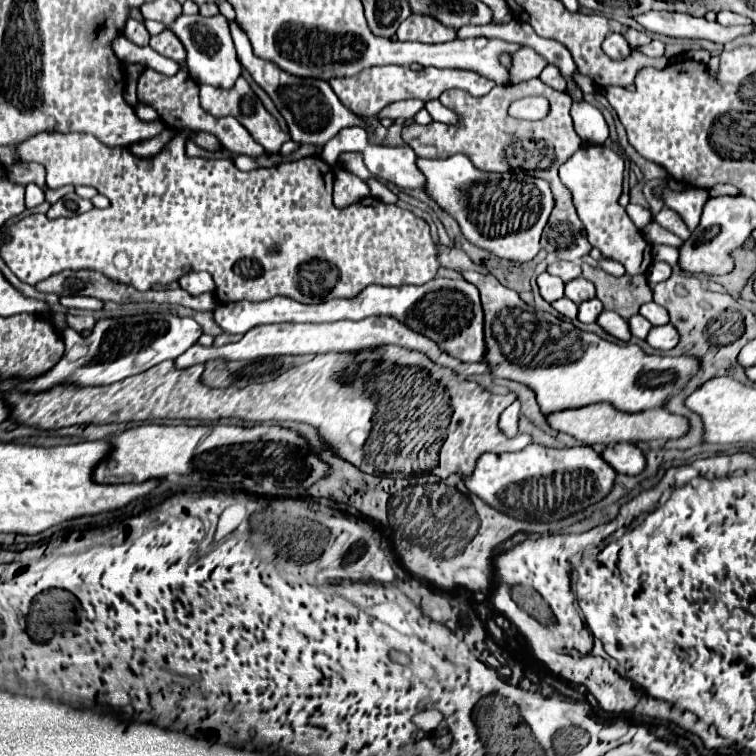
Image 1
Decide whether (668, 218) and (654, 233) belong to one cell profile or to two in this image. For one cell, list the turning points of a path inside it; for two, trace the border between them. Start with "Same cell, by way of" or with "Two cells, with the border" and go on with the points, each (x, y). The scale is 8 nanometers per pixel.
Two cells, with the border (654, 221), (684, 241)

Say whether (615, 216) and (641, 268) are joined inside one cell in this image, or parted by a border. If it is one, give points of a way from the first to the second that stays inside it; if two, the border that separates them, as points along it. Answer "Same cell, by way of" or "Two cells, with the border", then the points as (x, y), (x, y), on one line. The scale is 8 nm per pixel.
Same cell, by way of (622, 246), (634, 258), (636, 270)

